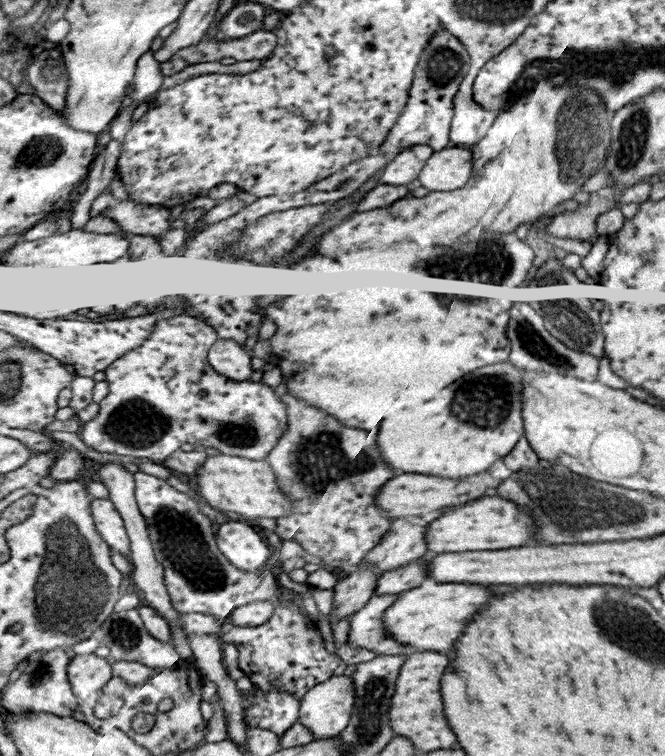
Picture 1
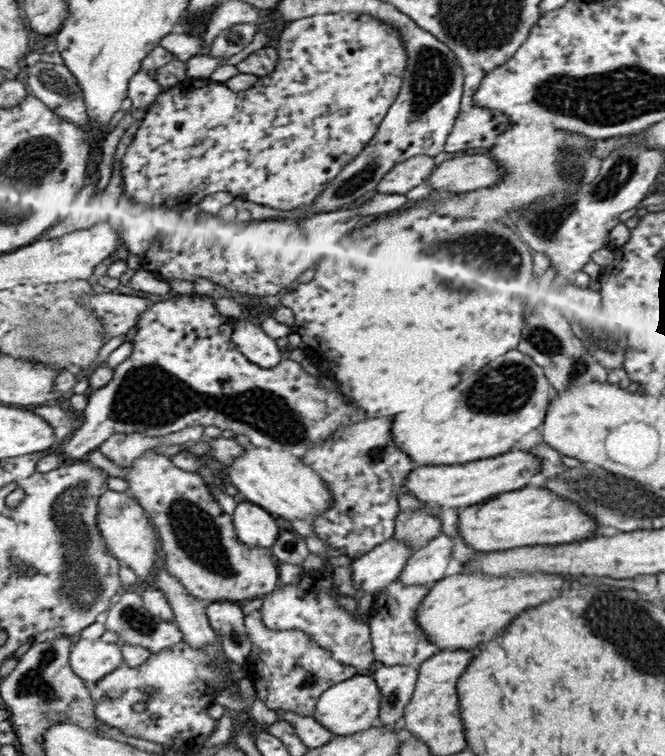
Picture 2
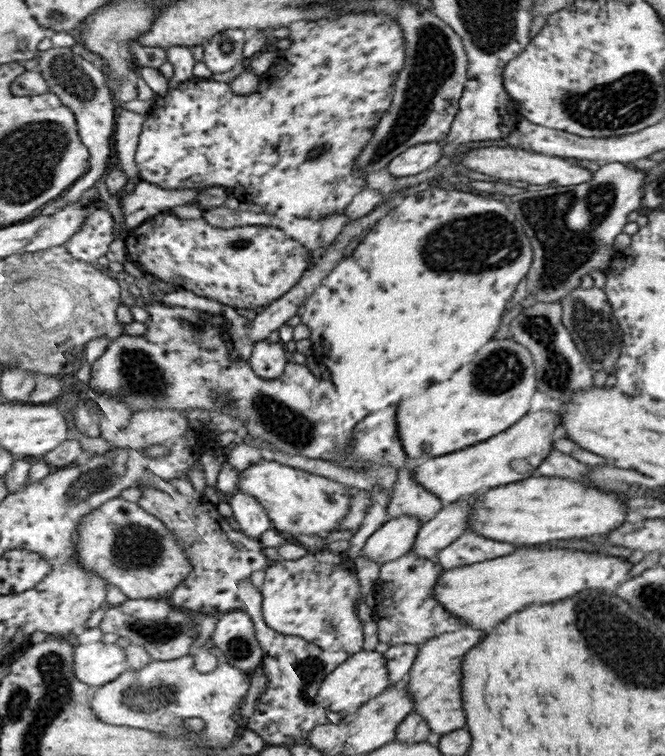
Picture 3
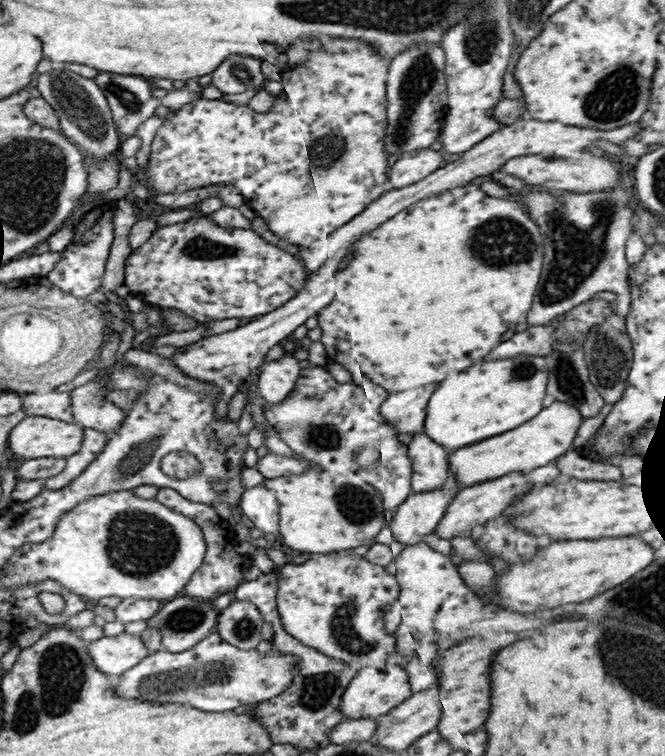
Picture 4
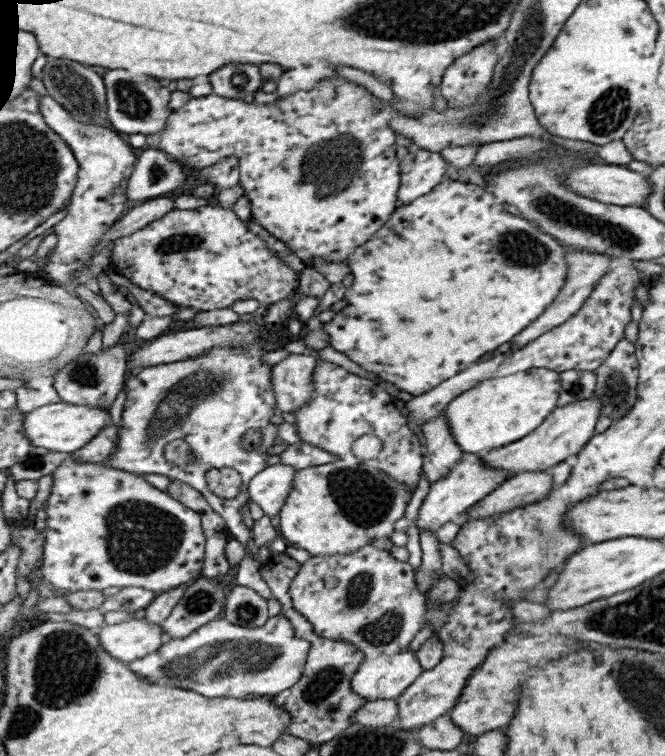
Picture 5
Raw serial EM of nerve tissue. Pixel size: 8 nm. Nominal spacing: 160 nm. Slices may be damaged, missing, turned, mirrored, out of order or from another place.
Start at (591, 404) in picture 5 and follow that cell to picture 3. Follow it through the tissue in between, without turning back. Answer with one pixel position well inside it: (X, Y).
(457, 476)

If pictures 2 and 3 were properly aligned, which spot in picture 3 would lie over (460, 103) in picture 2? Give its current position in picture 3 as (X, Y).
(470, 89)

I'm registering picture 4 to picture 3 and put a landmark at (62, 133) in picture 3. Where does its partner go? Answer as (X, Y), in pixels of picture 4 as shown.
(62, 157)

